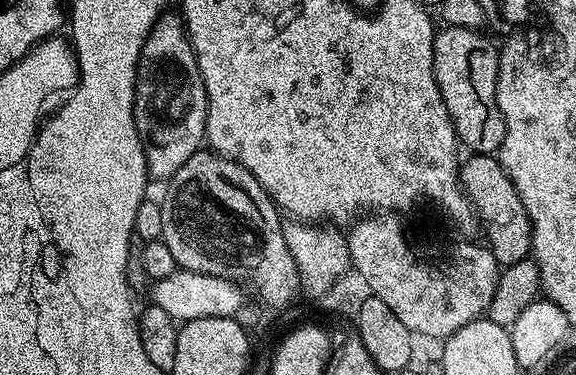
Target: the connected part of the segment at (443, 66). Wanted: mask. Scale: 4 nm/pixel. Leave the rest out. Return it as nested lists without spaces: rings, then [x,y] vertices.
[[[442,27],[433,37],[433,69],[435,82],[439,86],[439,94],[443,94],[443,102],[447,106],[447,114],[457,131],[457,139],[465,144],[473,154],[493,154],[500,149],[505,137],[505,123],[503,114],[497,105],[495,90],[497,89],[497,58],[498,45],[492,44],[484,35],[484,31],[475,28]]]

